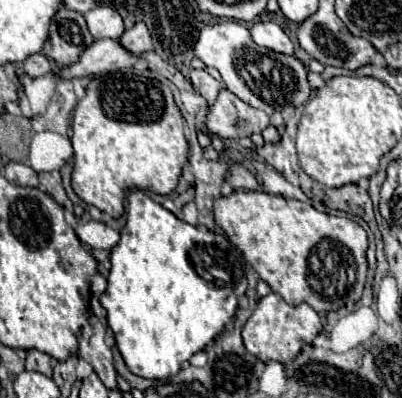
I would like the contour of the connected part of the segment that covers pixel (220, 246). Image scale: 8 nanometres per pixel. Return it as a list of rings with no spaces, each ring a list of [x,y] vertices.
[[[132,191],[128,195],[128,221],[120,231],[120,241],[112,249],[110,261],[108,287],[100,303],[108,311],[108,325],[114,331],[116,345],[128,369],[138,377],[166,379],[176,375],[182,363],[206,349],[236,315],[238,295],[234,289],[244,277],[244,259],[238,249],[224,235],[180,221],[144,191]]]

